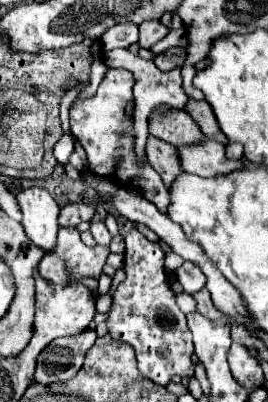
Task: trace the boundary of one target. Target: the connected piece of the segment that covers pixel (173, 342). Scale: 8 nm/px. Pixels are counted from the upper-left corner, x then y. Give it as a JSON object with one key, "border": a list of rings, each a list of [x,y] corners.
{"border":[[[137,229],[125,235],[125,281],[117,287],[113,295],[113,307],[109,311],[107,329],[117,341],[129,343],[135,349],[141,375],[147,379],[167,385],[171,377],[191,377],[193,375],[193,341],[187,327],[183,311],[175,303],[173,291],[167,287],[163,249],[159,243],[151,243]]]}

